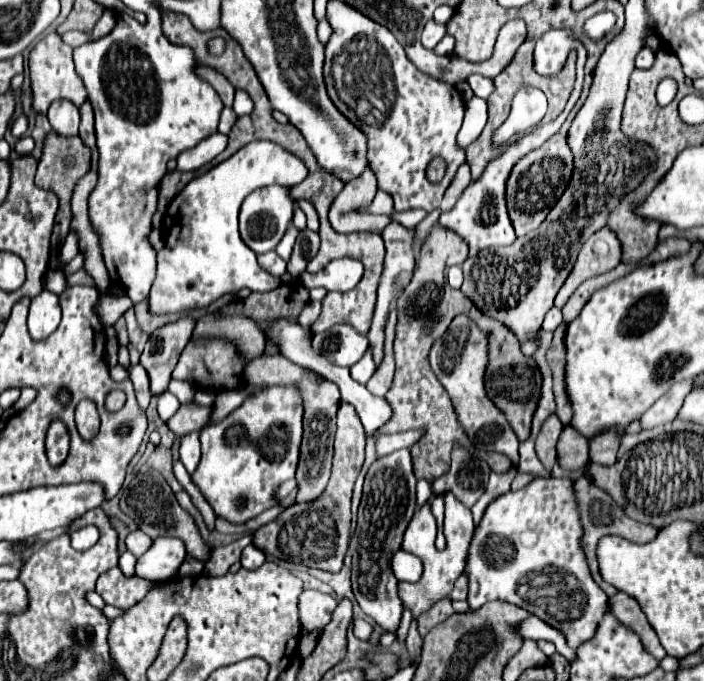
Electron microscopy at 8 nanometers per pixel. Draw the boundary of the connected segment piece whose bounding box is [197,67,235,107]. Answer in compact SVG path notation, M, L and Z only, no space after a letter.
M197 67L197 73L199 73L207 83L213 85L213 89L219 93L219 97L221 97L221 101L223 101L225 107L231 107L231 105L233 105L235 87L233 87L219 71L215 71L215 69L211 69L211 67Z

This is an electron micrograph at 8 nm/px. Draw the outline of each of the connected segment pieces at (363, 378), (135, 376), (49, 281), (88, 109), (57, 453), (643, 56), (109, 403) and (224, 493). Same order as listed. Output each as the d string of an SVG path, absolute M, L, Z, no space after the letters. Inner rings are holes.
M367 349L365 357L351 367L351 377L353 377L357 383L365 385L365 383L371 379L373 373L375 373L375 365L373 365L373 359L371 359L371 349Z
M135 365L131 367L129 371L129 377L135 385L135 393L137 393L137 401L139 401L139 407L141 409L147 409L149 401L151 401L151 393L149 393L149 375L145 373L145 369L141 365Z
M47 271L45 279L43 279L43 287L53 291L53 293L63 293L67 289L67 279L63 271Z
M85 101L81 105L81 127L79 127L79 135L83 139L83 143L91 149L95 149L95 129L93 129L93 107L89 105L89 101Z
M55 419L47 431L47 457L53 465L61 465L69 451L69 431L61 419Z
M645 47L645 49L637 55L637 67L641 67L641 69L649 69L649 67L653 65L653 61L655 61L655 51L649 49L649 47Z
M121 390L112 391L106 397L105 408L108 411L117 411L124 406L125 401L126 401L126 396Z
M293 385L287 387L265 387L253 389L241 407L229 413L221 423L209 425L201 431L201 461L195 473L191 475L193 483L201 489L203 497L209 501L217 517L223 517L233 523L245 523L247 519L257 517L265 509L273 507L275 489L295 477L295 467L299 461L299 445L303 435L303 401L299 389ZM237 497L245 497L245 505L237 505Z

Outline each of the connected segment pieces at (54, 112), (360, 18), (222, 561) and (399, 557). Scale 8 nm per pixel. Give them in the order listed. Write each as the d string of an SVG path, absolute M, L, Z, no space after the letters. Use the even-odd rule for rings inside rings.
M57 99L49 107L51 127L61 135L77 135L79 127L79 109L65 99Z
M329 1L327 21L333 27L333 37L325 45L325 83L331 101L337 109L349 117L369 137L369 167L377 175L379 189L389 193L395 201L395 211L425 209L431 213L441 205L443 193L453 181L457 169L465 163L465 149L457 145L457 133L463 123L465 101L459 89L449 83L437 81L427 73L421 73L405 55L395 35L383 25L371 21L359 11L341 1ZM443 157L447 161L447 173L441 183L433 185L425 177L425 169L431 159Z
M248 534L241 537L239 541L233 541L231 545L211 549L211 555L209 555L209 561L207 561L207 565L205 565L203 575L225 575L225 573L229 571L229 567L239 561L241 551L243 551L247 545L251 544L252 540L253 535Z
M402 549L393 555L391 568L398 580L409 583L417 583L423 571L421 559Z

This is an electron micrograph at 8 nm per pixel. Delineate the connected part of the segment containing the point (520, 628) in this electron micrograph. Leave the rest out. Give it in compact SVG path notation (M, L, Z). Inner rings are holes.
M529 617L525 621L521 621L517 625L517 633L523 637L523 639L547 639L551 643L555 643L557 647L557 653L561 653L569 663L575 660L575 651L570 647L567 647L567 641L565 641L565 635L561 631L555 631L551 629L549 625L545 625L545 621L541 621L539 617Z

